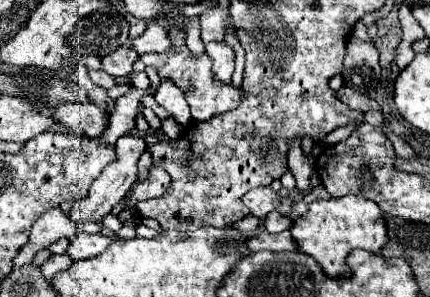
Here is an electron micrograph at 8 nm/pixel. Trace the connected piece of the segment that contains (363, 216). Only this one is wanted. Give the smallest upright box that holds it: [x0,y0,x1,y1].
[292,194,386,278]

